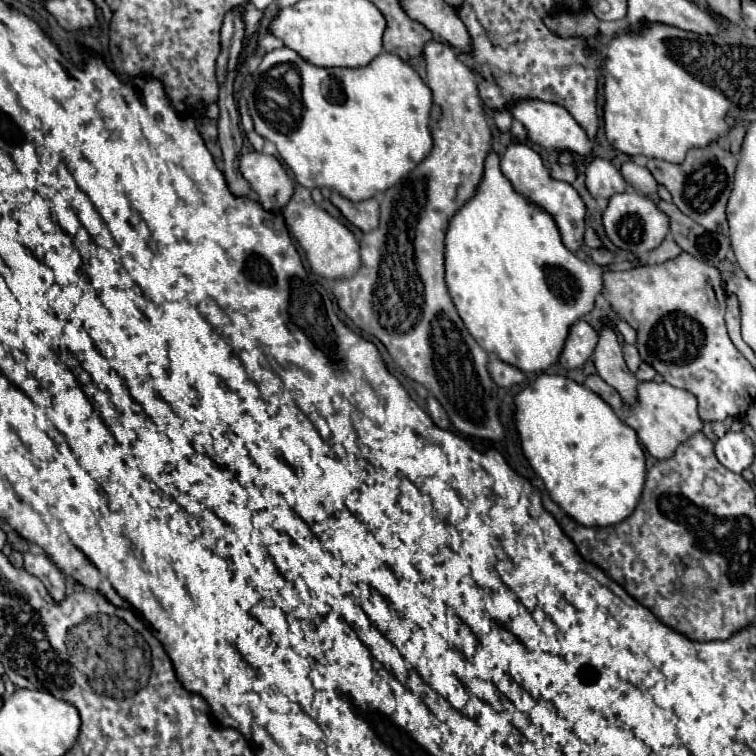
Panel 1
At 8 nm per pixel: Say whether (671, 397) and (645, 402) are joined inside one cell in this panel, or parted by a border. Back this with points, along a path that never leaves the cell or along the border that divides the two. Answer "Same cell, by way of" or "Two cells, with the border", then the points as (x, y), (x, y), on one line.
Same cell, by way of (658, 399)

